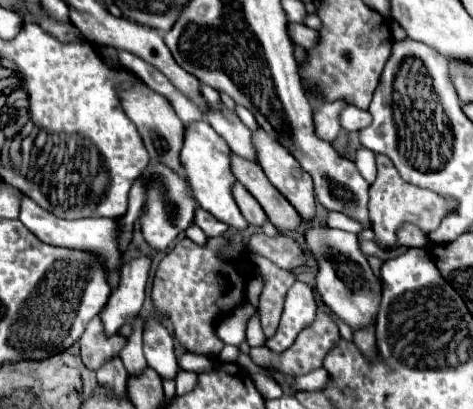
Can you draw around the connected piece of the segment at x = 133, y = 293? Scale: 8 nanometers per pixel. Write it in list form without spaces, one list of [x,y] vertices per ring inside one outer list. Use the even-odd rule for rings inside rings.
[[[150,257],[132,259],[120,269],[120,285],[110,293],[106,307],[100,311],[104,335],[116,335],[118,329],[138,315],[144,303],[144,291],[150,271]]]

